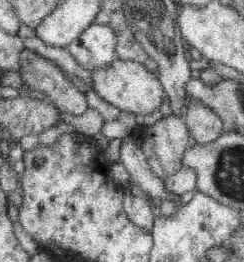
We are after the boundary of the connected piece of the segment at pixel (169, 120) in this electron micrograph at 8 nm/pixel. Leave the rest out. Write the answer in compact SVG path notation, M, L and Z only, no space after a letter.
M171 114L152 126L137 126L131 137L145 154L151 171L162 180L183 167L183 154L190 140L183 117Z

